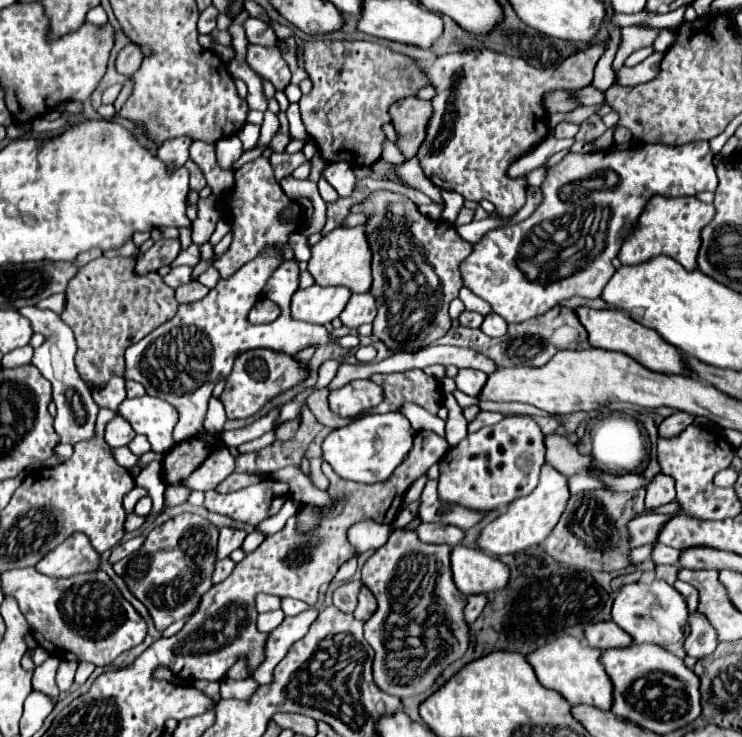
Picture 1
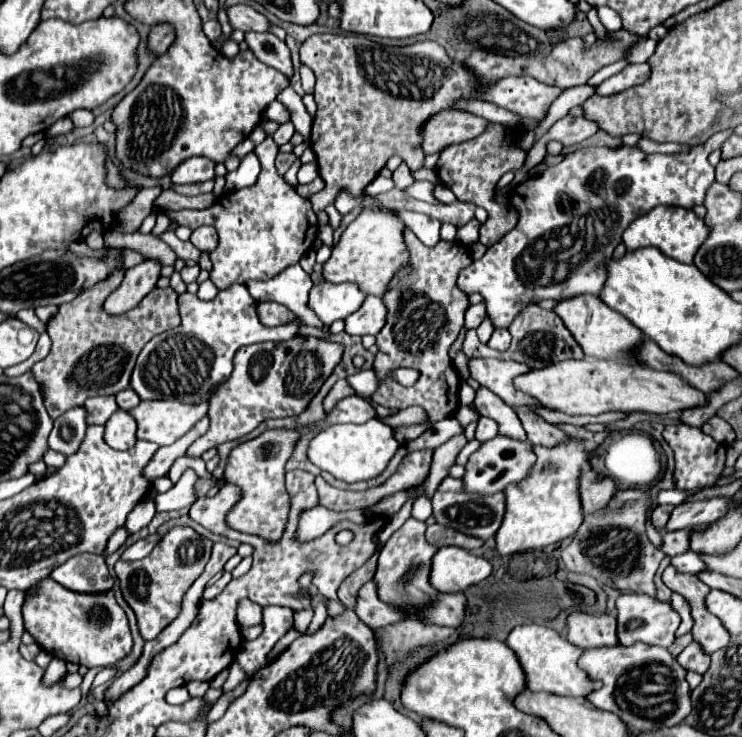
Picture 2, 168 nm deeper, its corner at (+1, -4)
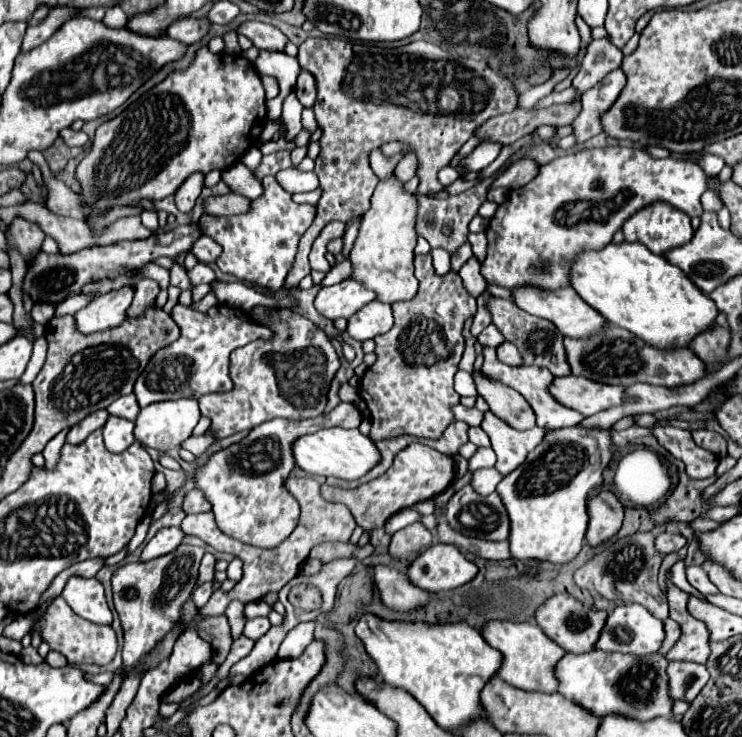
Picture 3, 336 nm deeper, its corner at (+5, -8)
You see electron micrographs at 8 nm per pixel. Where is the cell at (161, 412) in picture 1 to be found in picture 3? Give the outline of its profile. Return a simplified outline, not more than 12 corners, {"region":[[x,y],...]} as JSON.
{"region":[[197,399],[141,409],[135,439],[167,453],[191,437]]}

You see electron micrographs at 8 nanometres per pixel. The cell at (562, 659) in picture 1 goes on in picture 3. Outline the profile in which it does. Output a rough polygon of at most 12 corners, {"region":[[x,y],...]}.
{"region":[[489,621],[497,675],[523,691],[555,693],[565,651],[535,623]]}

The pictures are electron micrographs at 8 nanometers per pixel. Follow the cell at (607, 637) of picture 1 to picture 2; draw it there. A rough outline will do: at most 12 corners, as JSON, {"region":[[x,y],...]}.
{"region":[[575,611],[567,639],[581,649],[619,645],[613,615]]}

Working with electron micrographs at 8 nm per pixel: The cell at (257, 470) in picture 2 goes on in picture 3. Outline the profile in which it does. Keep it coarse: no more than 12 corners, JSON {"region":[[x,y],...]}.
{"region":[[355,405],[271,419],[209,457],[193,483],[217,527],[277,547],[299,519],[291,443],[359,427]]}

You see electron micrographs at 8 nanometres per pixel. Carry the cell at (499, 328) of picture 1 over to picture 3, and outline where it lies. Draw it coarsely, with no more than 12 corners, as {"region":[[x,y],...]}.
{"region":[[513,343],[497,347],[501,363],[521,367],[523,357]]}

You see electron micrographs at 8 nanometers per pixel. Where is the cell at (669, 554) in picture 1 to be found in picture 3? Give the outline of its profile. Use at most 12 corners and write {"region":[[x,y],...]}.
{"region":[[687,567],[687,579],[703,595],[717,595],[701,567]]}

